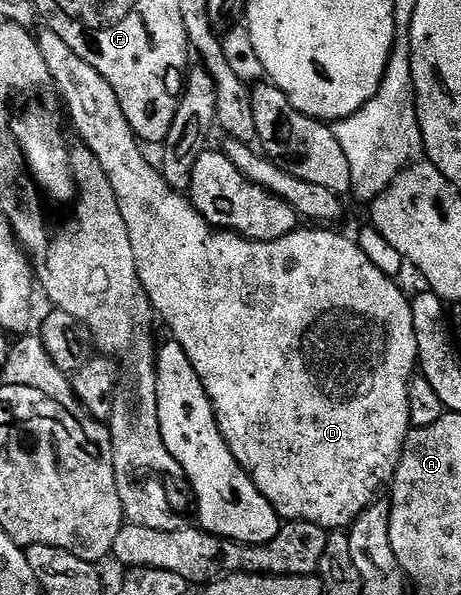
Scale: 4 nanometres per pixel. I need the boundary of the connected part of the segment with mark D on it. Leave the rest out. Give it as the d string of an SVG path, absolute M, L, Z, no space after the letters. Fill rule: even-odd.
M44 29L39 32L38 38L40 40L40 48L42 49L42 58L46 60L46 69L50 69L50 77L52 78L55 90L60 90L60 95L64 98L64 103L68 106L68 115L72 118L72 123L76 126L76 131L80 134L79 142L92 150L94 157L98 157L98 165L102 165L102 169L106 169L106 177L110 177L110 185L114 189L114 197L118 197L118 209L122 209L122 221L126 221L126 233L130 233L130 245L134 245L134 261L136 262L136 268L138 269L138 277L142 281L142 285L146 289L146 293L150 297L152 302L153 312L157 316L160 315L164 318L166 326L172 330L171 338L178 345L182 345L182 349L186 349L186 357L190 357L190 365L194 365L194 373L198 373L198 377L202 381L202 385L206 389L206 393L210 397L212 402L212 408L216 414L216 420L220 426L220 432L222 437L226 441L226 445L230 449L230 453L236 458L242 465L242 469L250 476L254 481L254 485L262 493L262 497L266 497L266 501L270 501L270 505L280 514L281 520L291 521L293 519L301 519L302 521L310 521L314 525L323 527L325 529L348 529L351 528L352 522L355 521L359 515L362 514L365 509L368 508L372 503L375 503L378 496L381 494L380 486L387 484L391 480L392 475L396 472L396 466L400 460L400 454L404 452L404 442L408 440L408 433L412 427L410 421L410 381L417 374L418 364L416 358L418 357L418 341L414 337L414 317L412 316L412 304L409 296L403 295L400 292L399 282L395 278L388 276L386 273L382 273L382 270L378 269L377 265L367 259L366 253L359 247L357 240L350 237L347 239L344 235L339 235L336 231L303 231L303 229L297 229L291 231L286 237L282 237L278 241L270 241L269 243L259 243L253 239L245 239L242 235L237 235L235 231L221 231L219 229L213 229L207 221L198 213L195 205L193 205L191 198L187 194L179 191L173 191L168 186L168 182L164 180L163 175L160 174L159 170L154 166L150 160L144 156L145 148L142 146L141 140L137 139L136 135L130 129L130 121L126 121L126 113L122 113L122 105L118 105L118 97L114 97L114 89L110 89L110 85L106 81L106 77L102 77L102 73L98 73L98 69L94 69L94 65L86 65L86 61L82 61L82 57L78 57L78 53L74 53L74 49L70 49L70 45L66 45L66 41L62 41L62 37L58 37L58 33ZM196 255L204 255L204 260L200 263L200 279L196 279ZM212 275L229 275L232 279L237 279L238 282L244 283L237 291L232 291L228 295L228 299L232 303L244 303L247 299L253 299L254 302L260 303L260 315L264 320L261 323L244 323L240 327L240 331L244 335L256 334L252 340L247 343L244 339L239 339L236 335L215 335L212 332Z

